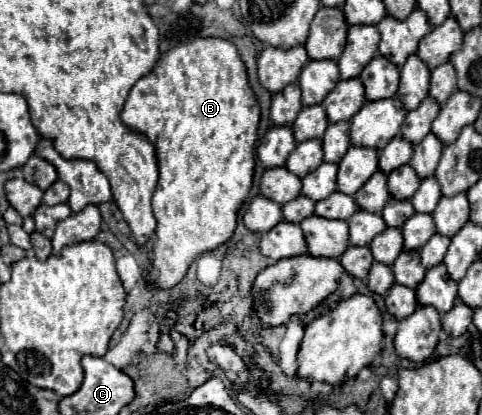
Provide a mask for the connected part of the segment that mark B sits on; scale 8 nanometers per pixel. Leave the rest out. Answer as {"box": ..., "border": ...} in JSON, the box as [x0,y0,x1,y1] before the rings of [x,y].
{"box":[122,37,260,289],"border":[[[194,37],[174,45],[158,59],[154,69],[132,87],[122,111],[122,121],[148,135],[156,147],[160,165],[160,179],[152,197],[152,211],[158,223],[152,267],[160,271],[154,287],[170,289],[178,285],[200,253],[212,251],[232,237],[238,209],[252,189],[260,113],[236,45],[220,37]]]}

